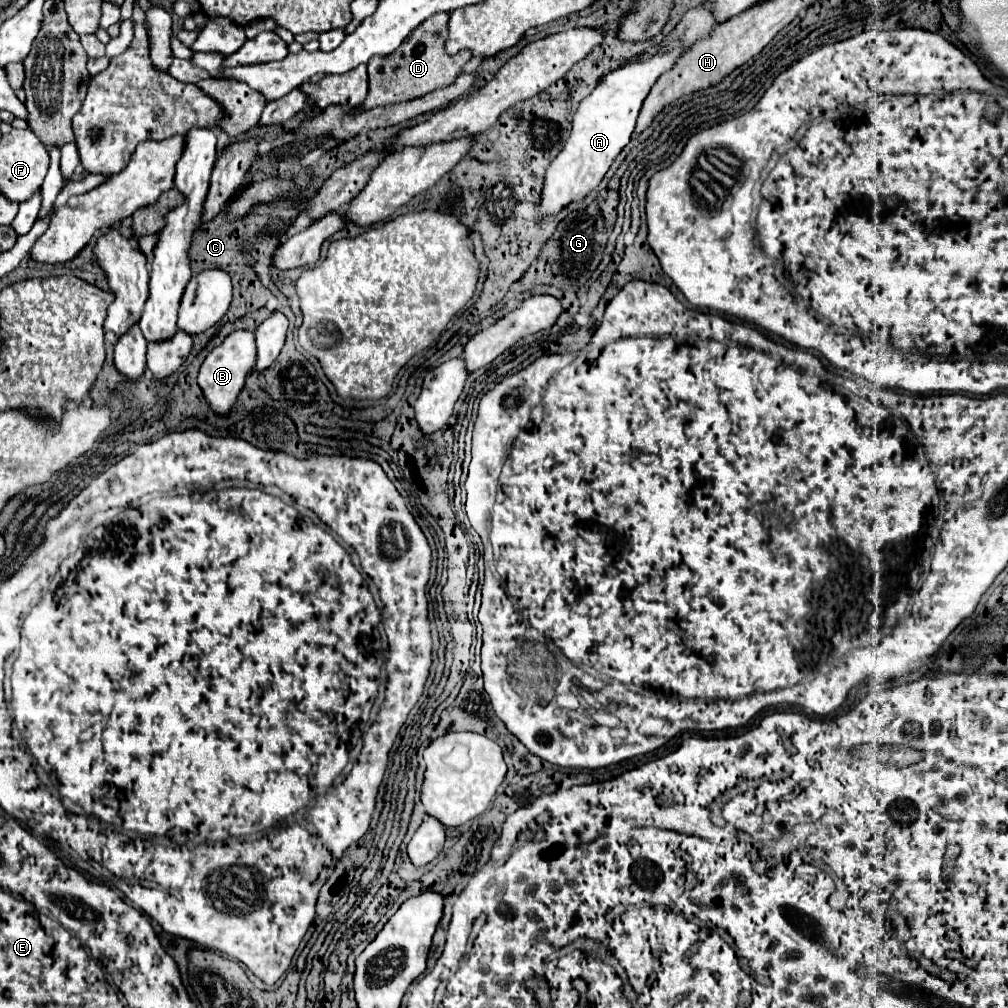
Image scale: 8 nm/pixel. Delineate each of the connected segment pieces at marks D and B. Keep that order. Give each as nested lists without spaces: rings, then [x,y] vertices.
[[[446,12],[432,16],[426,20],[426,24],[420,24],[402,44],[396,52],[392,52],[386,58],[374,58],[368,64],[370,74],[370,90],[366,100],[356,106],[356,112],[366,112],[378,106],[408,102],[420,96],[426,96],[438,88],[444,88],[456,80],[464,64],[470,60],[470,52],[458,52],[458,56],[446,56],[444,42],[446,42],[446,24],[448,24]]]
[[[250,330],[232,332],[218,348],[214,348],[206,356],[206,360],[198,372],[198,386],[202,388],[202,394],[204,394],[210,410],[216,416],[220,416],[220,418],[230,416],[230,410],[236,404],[236,398],[244,388],[246,376],[250,374],[254,360],[256,360],[256,342],[254,342],[254,332],[250,332]]]

